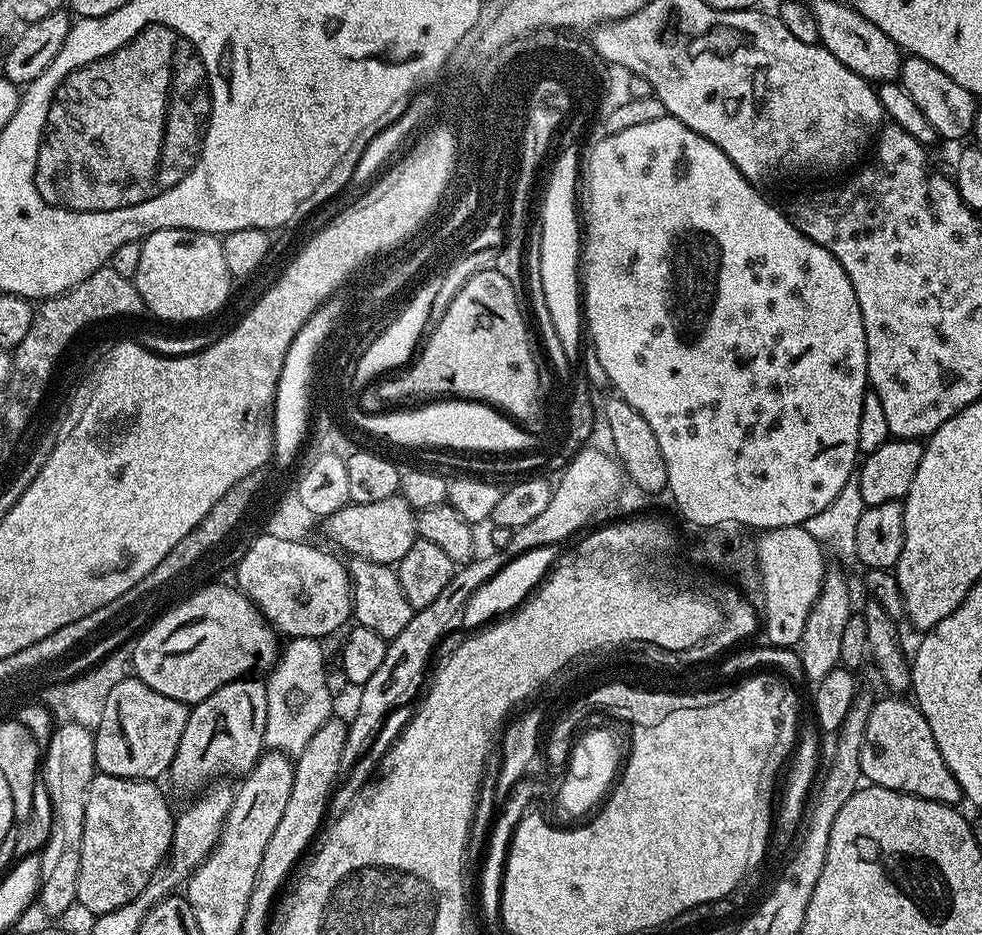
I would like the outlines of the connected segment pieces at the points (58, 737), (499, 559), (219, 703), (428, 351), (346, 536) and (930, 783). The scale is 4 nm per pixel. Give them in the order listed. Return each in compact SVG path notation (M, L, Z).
M61 723L53 731L42 756L42 777L52 803L52 820L60 831L60 853L39 885L38 904L44 907L48 916L60 916L76 904L82 830L86 822L86 794L90 790L90 782L98 774L94 758L95 741L93 729L84 725Z
M492 550L489 553L489 556L484 556L481 560L473 558L468 563L459 565L453 571L450 582L446 582L442 594L438 594L438 598L434 598L430 606L415 609L406 630L402 630L402 634L388 641L386 658L382 658L382 666L378 666L378 671L370 678L370 682L366 682L359 689L360 701L356 704L356 713L353 714L352 720L347 721L348 733L346 750L342 750L342 769L348 770L355 760L362 759L364 755L367 757L372 743L376 741L376 735L384 725L384 719L394 710L411 705L411 700L415 701L421 695L425 687L424 671L428 668L428 659L431 658L436 643L447 634L452 623L457 623L470 596L504 568L505 553L500 550Z
M256 678L232 680L214 690L210 698L191 705L186 730L182 730L182 742L178 742L170 769L172 784L178 791L199 793L215 781L215 776L247 774L260 759L266 748L267 686L263 679L252 679Z
M494 270L474 274L474 278L462 286L458 298L450 302L446 318L434 325L432 333L427 333L415 357L416 365L409 370L408 376L396 376L386 381L378 390L379 398L408 400L408 396L428 396L428 392L468 392L468 396L496 400L496 404L504 404L504 408L512 408L512 412L527 417L534 406L532 392L536 392L536 372L532 372L532 356L528 356L534 349L534 342L528 337L528 324L520 308L521 301L514 298L514 290L502 274Z
M397 494L382 498L382 502L349 502L342 510L326 517L323 524L325 534L337 544L337 549L345 548L354 558L395 566L406 556L406 550L410 550L410 546L414 546L418 538L416 518L417 513L411 505L406 503L403 496Z
M888 694L885 697L885 700L877 699L873 703L872 713L864 731L860 751L861 777L877 788L905 792L939 804L959 805L962 793L958 778L954 778L950 766L946 766L926 718L911 699L901 698L896 694Z

